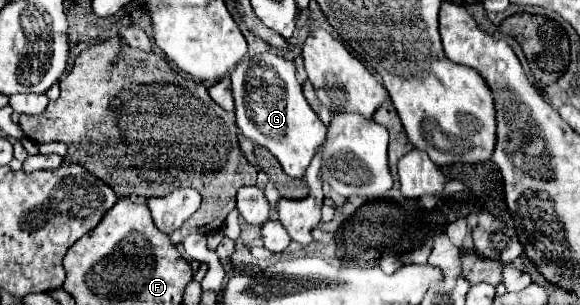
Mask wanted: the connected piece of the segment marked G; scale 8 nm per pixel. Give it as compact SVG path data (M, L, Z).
M263 52L243 58L231 72L235 118L241 134L255 144L267 148L291 178L303 178L311 158L325 140L325 124L309 108L301 84L297 80L297 66L275 52Z

